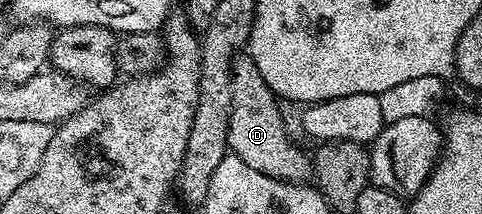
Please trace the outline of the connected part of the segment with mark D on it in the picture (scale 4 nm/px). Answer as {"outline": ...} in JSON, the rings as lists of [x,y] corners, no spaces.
{"outline":[[[238,53],[231,65],[231,124],[227,128],[231,153],[239,156],[243,164],[255,168],[255,172],[263,172],[280,182],[308,183],[314,177],[313,159],[308,153],[305,155],[285,131],[282,103],[267,80],[263,80],[263,72],[259,72],[252,53]]]}

